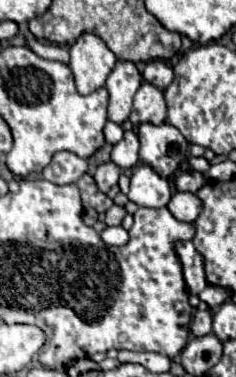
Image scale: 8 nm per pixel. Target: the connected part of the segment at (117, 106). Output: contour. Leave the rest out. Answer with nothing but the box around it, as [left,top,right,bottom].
[107,61,141,125]

